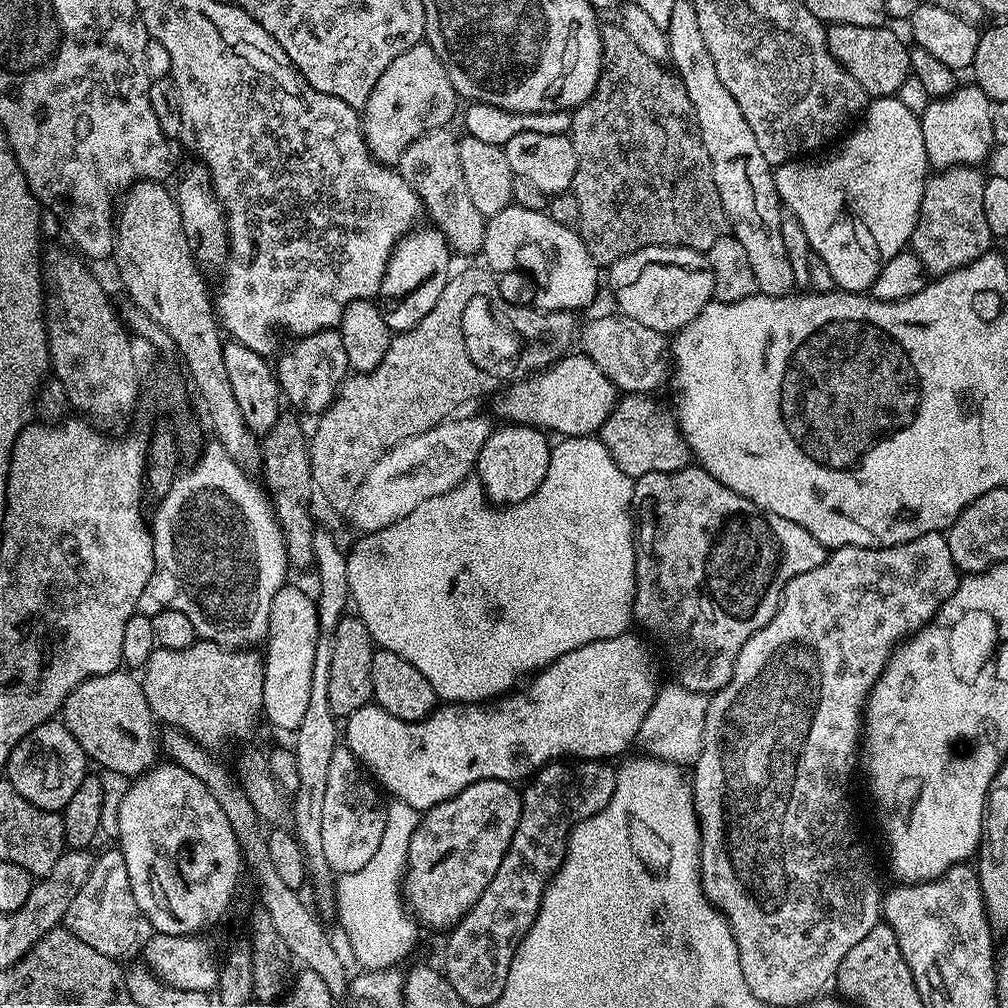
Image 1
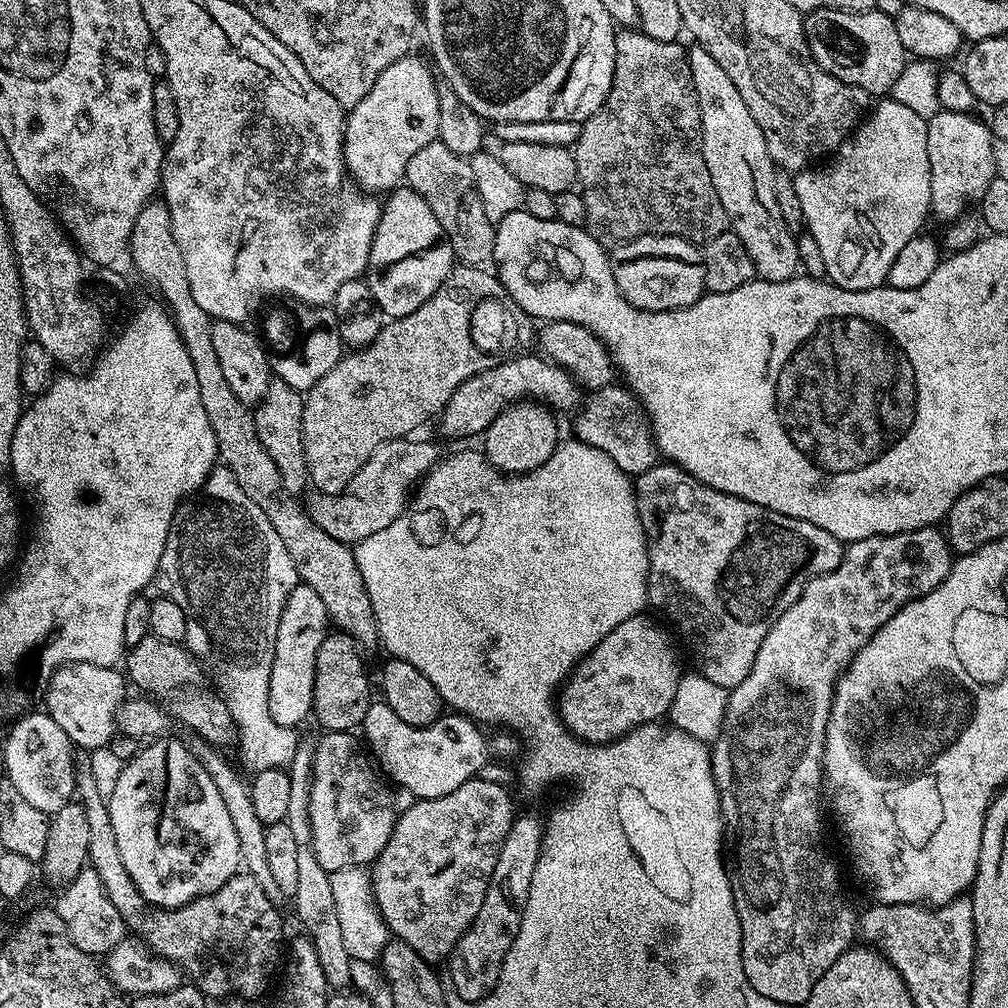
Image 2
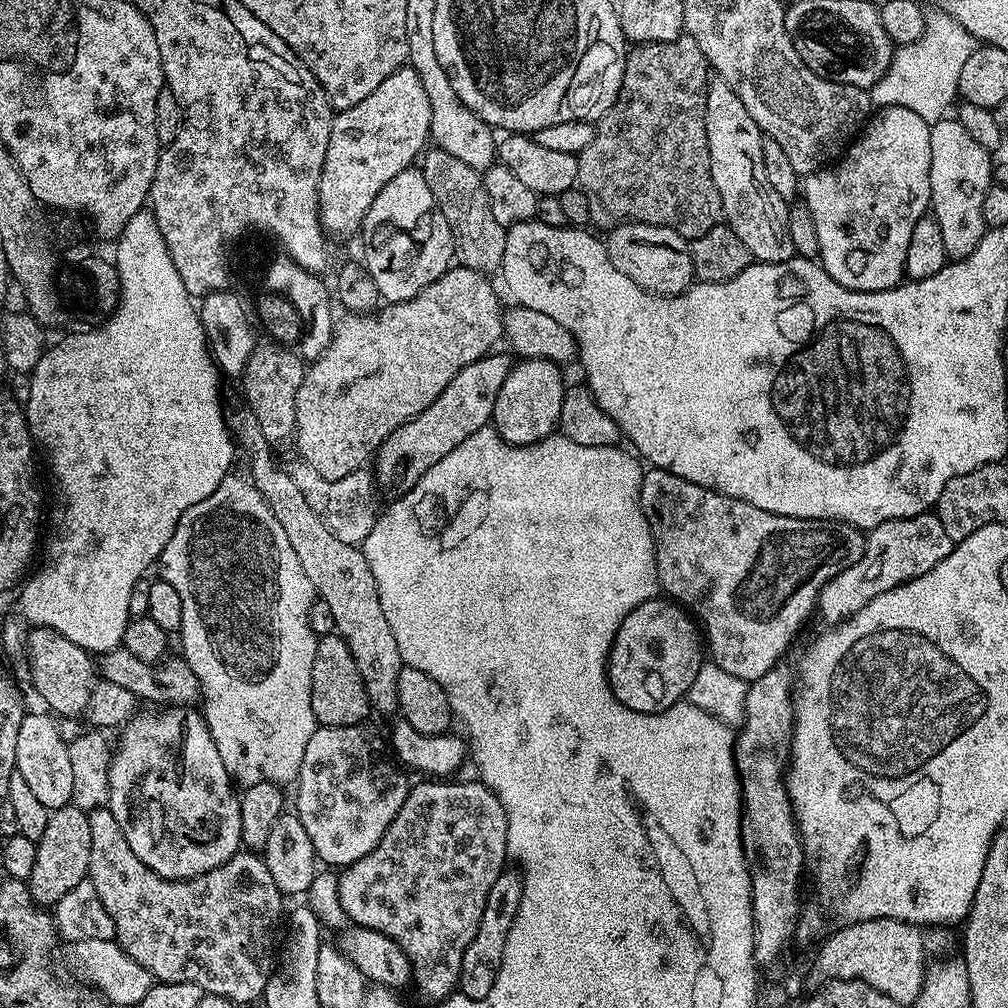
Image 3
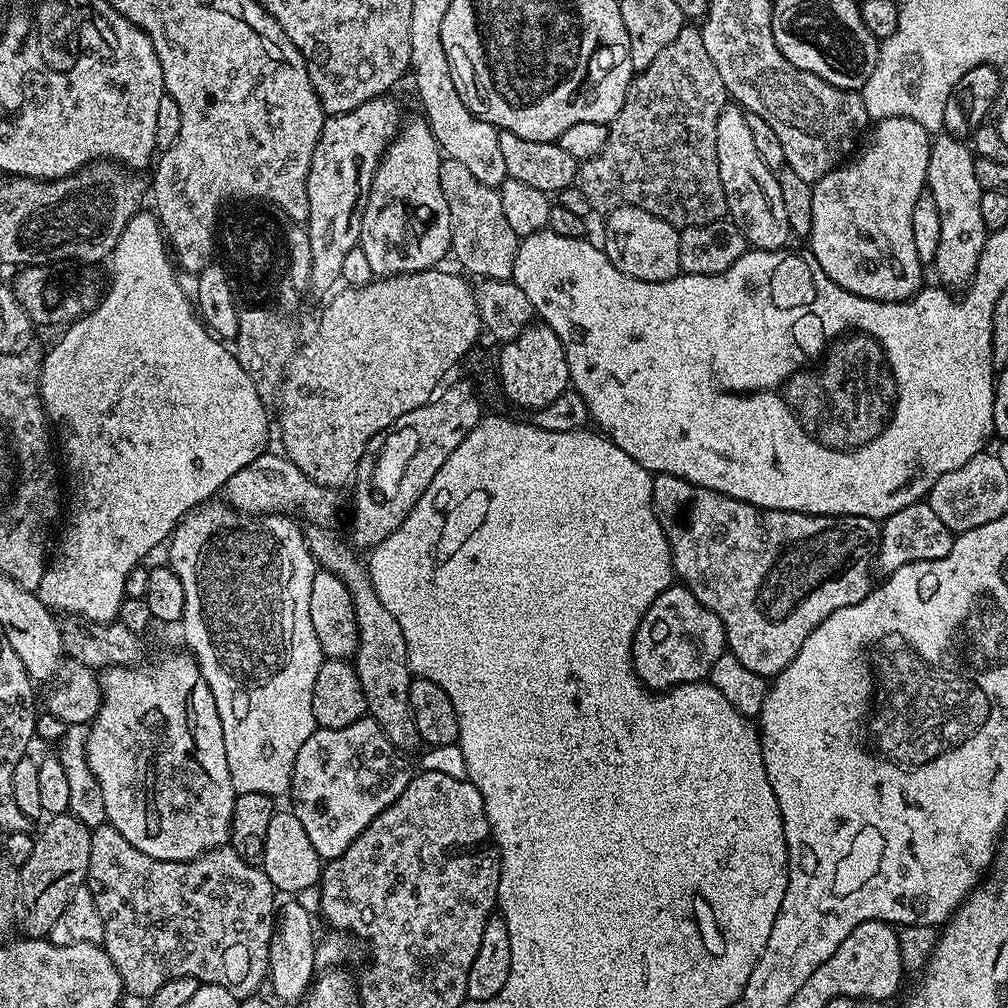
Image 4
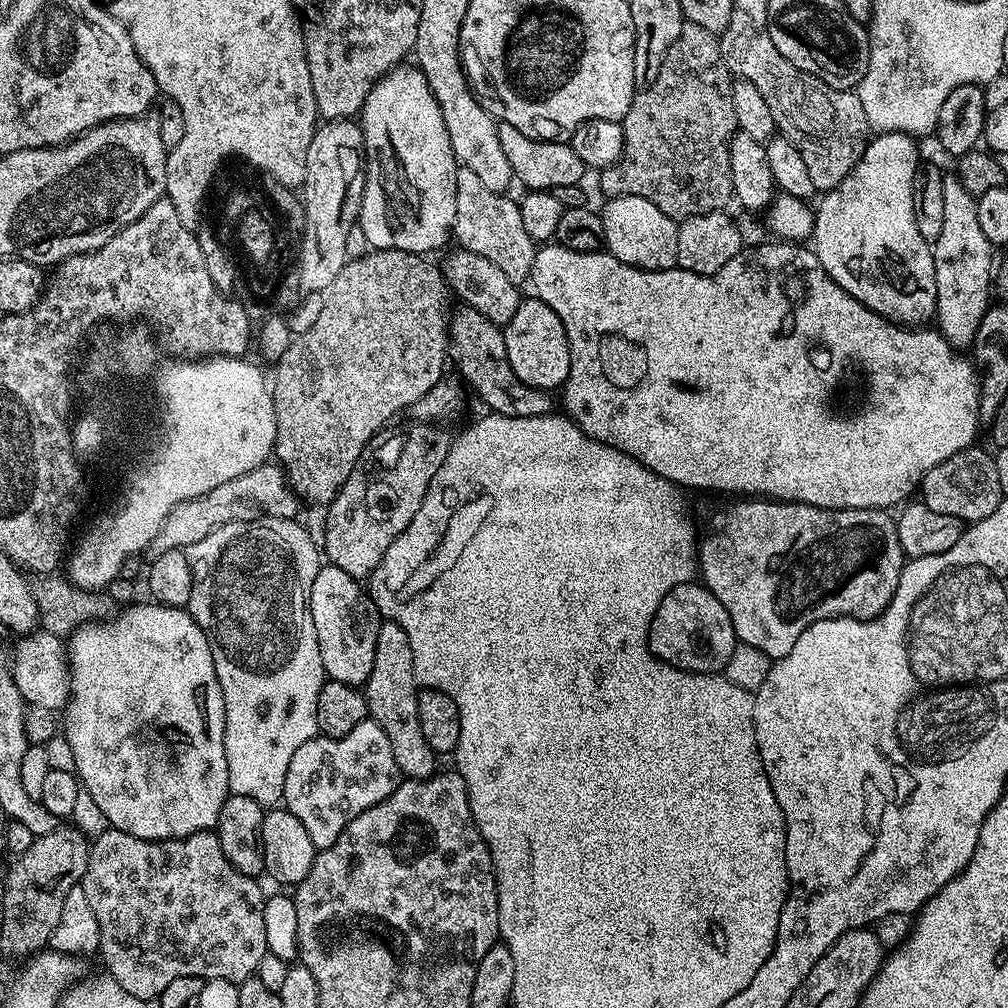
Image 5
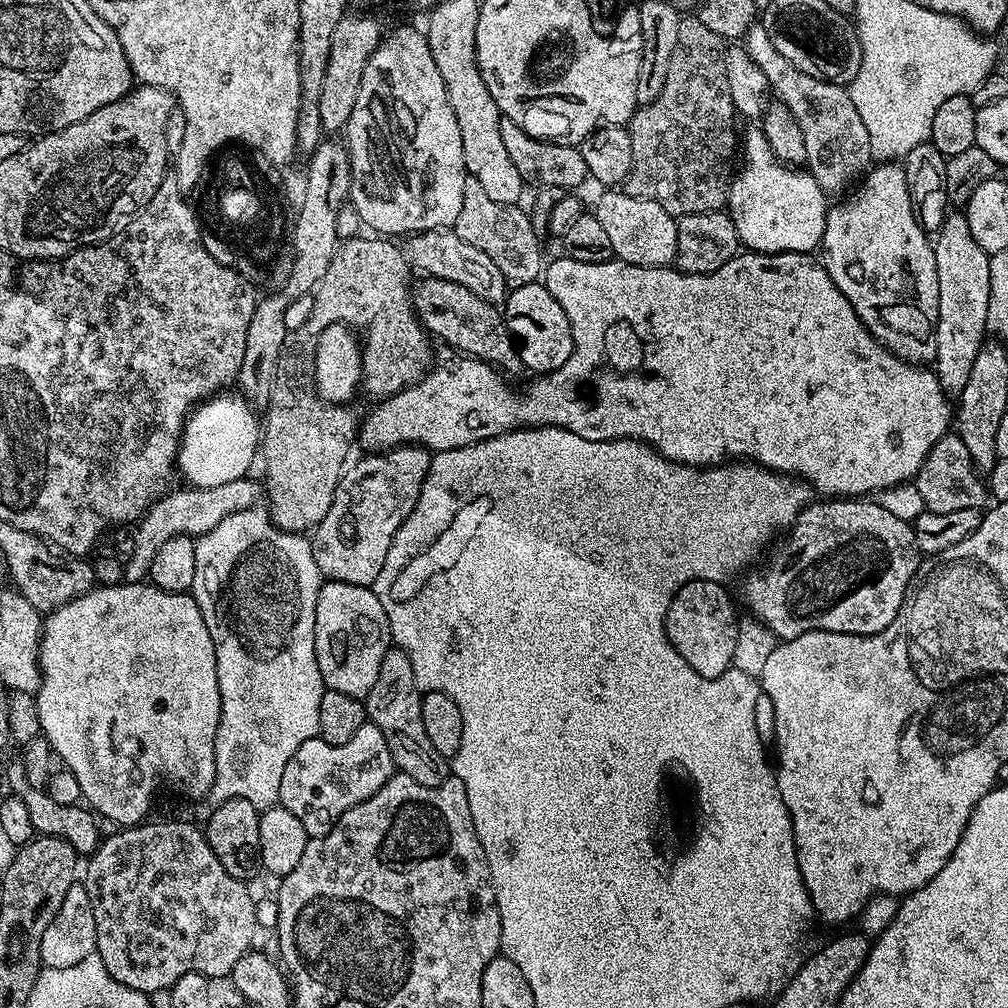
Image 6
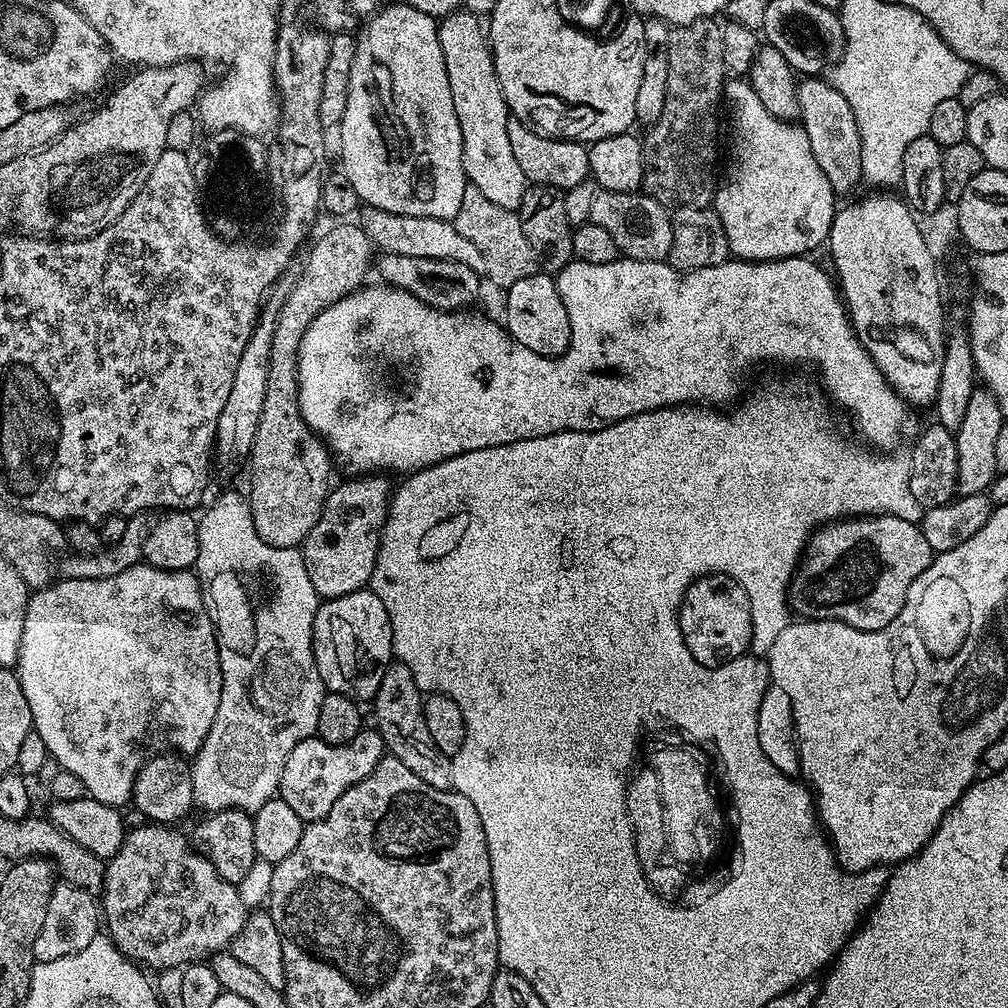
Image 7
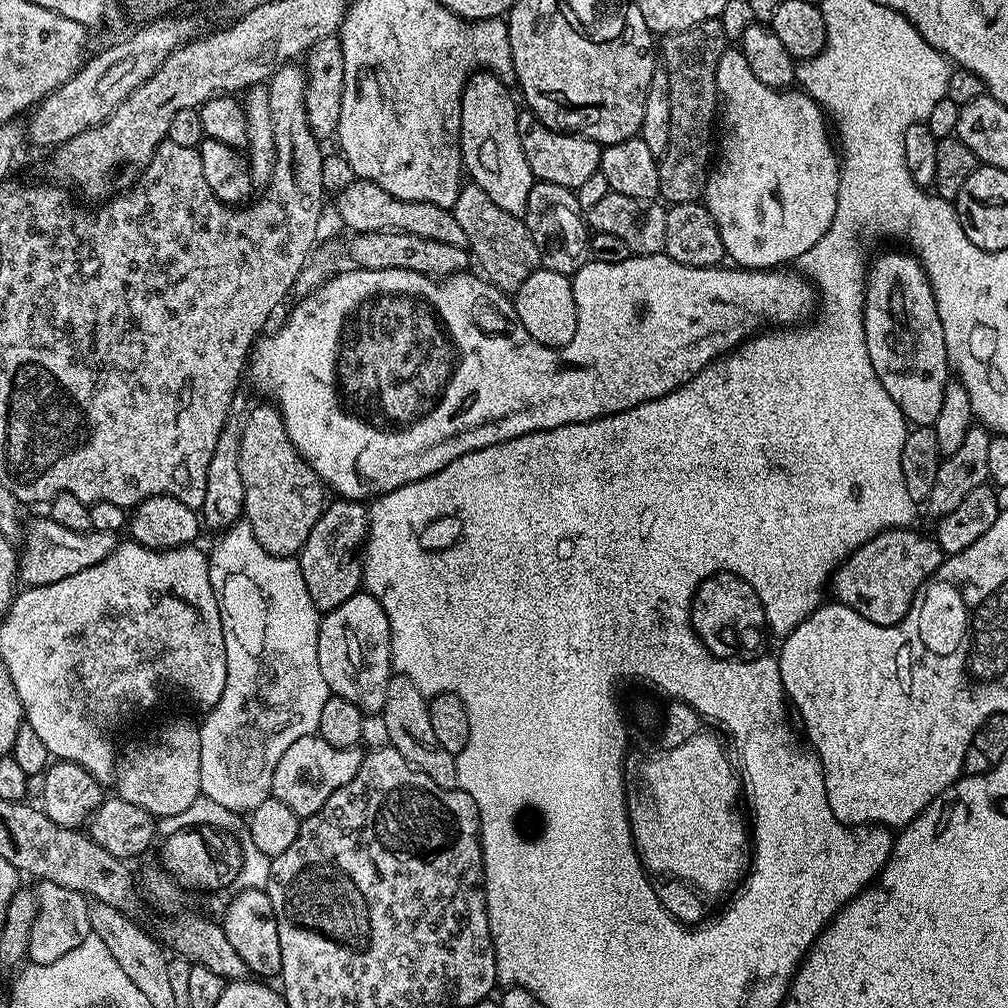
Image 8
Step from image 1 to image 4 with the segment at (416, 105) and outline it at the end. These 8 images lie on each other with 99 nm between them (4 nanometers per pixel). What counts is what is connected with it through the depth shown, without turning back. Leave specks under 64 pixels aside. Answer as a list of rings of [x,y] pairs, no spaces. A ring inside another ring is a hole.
[[[388,94],[375,96],[354,110],[328,116],[322,126],[318,146],[314,146],[314,158],[310,158],[310,174],[306,182],[306,229],[313,254],[311,283],[320,292],[340,280],[346,254],[359,245],[364,208],[372,193],[376,166],[402,127],[400,108],[392,98]]]

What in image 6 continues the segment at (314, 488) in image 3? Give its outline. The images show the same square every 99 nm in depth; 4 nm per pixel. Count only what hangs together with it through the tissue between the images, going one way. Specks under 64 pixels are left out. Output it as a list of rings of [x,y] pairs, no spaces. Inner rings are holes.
[[[252,478],[235,480],[234,482],[222,482],[222,486],[210,486],[209,488],[194,488],[191,486],[177,487],[160,499],[155,500],[148,507],[148,511],[140,517],[135,525],[136,532],[131,533],[134,542],[134,556],[128,564],[124,565],[124,580],[130,584],[141,583],[147,577],[150,570],[150,562],[154,562],[154,554],[169,538],[175,536],[191,536],[199,538],[205,536],[222,518],[238,510],[257,507],[262,496],[262,488],[252,481]]]

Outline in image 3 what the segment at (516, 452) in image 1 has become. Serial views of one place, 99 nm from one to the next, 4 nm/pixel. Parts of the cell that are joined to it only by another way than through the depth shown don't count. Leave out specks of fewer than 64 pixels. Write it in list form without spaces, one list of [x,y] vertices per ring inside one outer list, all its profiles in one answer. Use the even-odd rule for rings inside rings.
[[[521,359],[513,363],[506,382],[502,382],[502,390],[494,398],[491,427],[496,429],[508,444],[526,446],[536,444],[557,431],[566,381],[561,365],[549,360]]]

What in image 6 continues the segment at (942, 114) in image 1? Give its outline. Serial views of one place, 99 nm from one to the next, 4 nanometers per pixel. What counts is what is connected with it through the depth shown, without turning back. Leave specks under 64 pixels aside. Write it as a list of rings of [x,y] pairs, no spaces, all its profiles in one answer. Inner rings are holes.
[[[952,210],[935,233],[934,262],[938,266],[938,322],[936,323],[936,359],[934,371],[942,390],[959,394],[970,378],[970,366],[986,342],[990,310],[990,256],[974,242],[963,211]]]

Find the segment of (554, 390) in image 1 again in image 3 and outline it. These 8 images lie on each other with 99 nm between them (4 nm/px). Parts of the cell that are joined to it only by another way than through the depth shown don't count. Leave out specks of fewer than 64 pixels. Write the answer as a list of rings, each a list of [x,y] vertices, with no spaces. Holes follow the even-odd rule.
[[[498,351],[484,355],[468,366],[462,366],[438,398],[422,410],[422,414],[398,426],[394,434],[385,438],[382,446],[374,453],[374,475],[377,481],[384,483],[385,480],[388,484],[396,484],[399,480],[404,480],[405,489],[413,488],[418,478],[422,478],[422,474],[426,474],[430,466],[434,466],[434,462],[442,462],[442,458],[446,458],[446,454],[450,454],[454,446],[466,442],[470,434],[491,421],[494,398],[498,390],[502,390],[502,382],[506,382],[514,363],[507,351]]]

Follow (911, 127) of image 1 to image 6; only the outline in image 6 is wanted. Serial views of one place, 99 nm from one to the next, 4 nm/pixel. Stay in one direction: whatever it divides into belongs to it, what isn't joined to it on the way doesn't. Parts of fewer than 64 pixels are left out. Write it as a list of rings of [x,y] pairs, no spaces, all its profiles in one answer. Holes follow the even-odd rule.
[[[896,162],[877,163],[844,198],[841,204],[833,203],[828,209],[822,241],[824,267],[879,344],[885,344],[909,364],[931,365],[936,359],[938,266],[934,262],[933,241],[917,222],[910,206],[910,190],[906,190],[903,167]]]

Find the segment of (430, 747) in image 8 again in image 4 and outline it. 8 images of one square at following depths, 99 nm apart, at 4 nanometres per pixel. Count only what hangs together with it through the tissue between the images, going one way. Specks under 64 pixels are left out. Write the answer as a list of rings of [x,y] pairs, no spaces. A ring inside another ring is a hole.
[[[308,524],[303,529],[303,534],[312,559],[323,571],[333,572],[352,595],[360,639],[354,663],[358,682],[362,682],[362,694],[366,694],[367,715],[374,722],[378,722],[378,726],[382,726],[382,734],[390,738],[397,750],[408,754],[411,748],[421,747],[422,741],[418,734],[418,726],[414,726],[414,710],[410,710],[410,686],[414,677],[408,664],[406,638],[402,638],[402,626],[398,626],[398,618],[394,618],[394,614],[390,614],[390,610],[386,610],[386,606],[378,602],[378,594],[374,590],[367,563],[361,557],[359,560],[355,556],[357,553],[347,543],[344,545],[336,537],[337,533],[333,529]]]

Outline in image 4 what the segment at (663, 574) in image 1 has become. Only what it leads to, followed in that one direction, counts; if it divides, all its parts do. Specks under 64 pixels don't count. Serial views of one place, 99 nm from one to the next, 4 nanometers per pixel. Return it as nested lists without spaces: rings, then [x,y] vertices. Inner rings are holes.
[[[670,474],[653,475],[652,509],[656,511],[656,520],[662,526],[672,551],[672,567],[675,579],[683,587],[688,588],[690,594],[694,594],[694,598],[698,598],[698,602],[702,602],[702,606],[706,606],[706,610],[718,614],[718,618],[724,623],[724,642],[727,651],[736,656],[738,662],[742,662],[742,666],[746,666],[746,670],[754,670],[754,674],[759,676],[775,678],[783,668],[790,666],[790,662],[798,654],[798,650],[802,650],[802,642],[806,642],[806,638],[810,638],[812,631],[823,620],[830,618],[830,614],[834,614],[834,610],[842,610],[846,606],[854,606],[858,602],[862,602],[862,598],[866,598],[874,587],[874,579],[872,580],[874,548],[873,545],[871,548],[868,543],[871,540],[872,543],[879,541],[880,524],[870,518],[862,518],[861,516],[811,516],[805,512],[759,508],[753,504],[718,494],[714,490],[706,490],[702,486],[691,484]]]

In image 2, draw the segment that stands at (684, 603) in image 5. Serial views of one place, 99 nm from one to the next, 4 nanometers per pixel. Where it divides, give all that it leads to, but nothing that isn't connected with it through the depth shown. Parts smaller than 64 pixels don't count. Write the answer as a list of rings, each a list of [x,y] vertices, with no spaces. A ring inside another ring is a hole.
[[[644,614],[631,616],[626,618],[626,622],[614,626],[614,630],[610,630],[610,634],[606,634],[606,638],[602,638],[598,646],[594,646],[594,650],[590,650],[590,654],[576,665],[572,675],[559,689],[558,711],[561,719],[580,740],[608,743],[638,726],[651,724],[669,715],[682,667],[671,638],[646,617]]]

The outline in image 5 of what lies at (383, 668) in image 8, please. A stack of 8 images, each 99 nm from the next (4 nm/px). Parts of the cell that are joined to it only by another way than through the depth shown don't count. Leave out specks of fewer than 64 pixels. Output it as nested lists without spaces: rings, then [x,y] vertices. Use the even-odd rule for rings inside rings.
[[[325,563],[314,578],[314,586],[310,586],[308,605],[325,677],[343,684],[363,686],[374,666],[376,630],[382,620],[365,585],[357,577],[346,574],[346,570]]]

